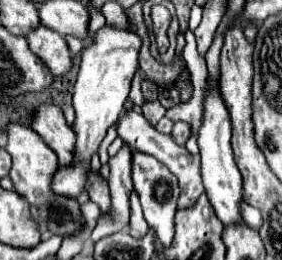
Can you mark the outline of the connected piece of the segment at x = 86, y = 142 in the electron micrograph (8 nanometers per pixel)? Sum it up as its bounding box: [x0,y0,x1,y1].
[50,24,140,198]

